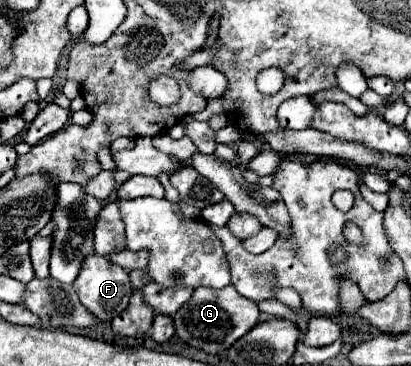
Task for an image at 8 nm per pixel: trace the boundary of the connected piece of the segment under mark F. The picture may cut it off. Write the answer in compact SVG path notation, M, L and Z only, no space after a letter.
M93 255L87 259L87 263L83 263L81 275L75 279L73 287L77 289L81 303L101 321L111 321L121 311L125 311L129 305L129 299L133 295L133 287L131 287L127 271L119 265L107 263L107 259L101 255Z

